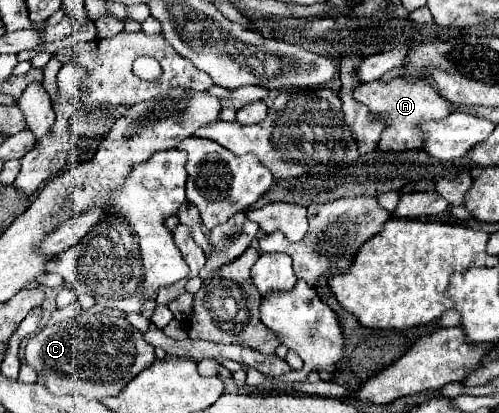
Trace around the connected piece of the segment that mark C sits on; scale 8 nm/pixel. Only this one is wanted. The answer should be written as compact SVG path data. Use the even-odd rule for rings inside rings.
M88 315L82 319L68 319L46 325L34 333L26 343L26 363L38 373L38 383L54 395L70 393L70 375L88 383L88 397L96 397L94 385L124 387L138 373L156 361L154 347L146 343L142 333L134 329L124 317L116 315Z

